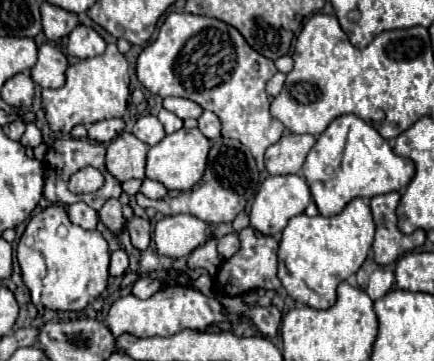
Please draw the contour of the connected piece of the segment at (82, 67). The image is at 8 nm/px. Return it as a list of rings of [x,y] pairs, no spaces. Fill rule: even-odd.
[[[109,44],[105,54],[79,60],[65,72],[65,86],[57,90],[43,90],[43,108],[47,124],[57,134],[69,134],[77,124],[91,126],[99,120],[121,118],[127,112],[129,100],[129,64],[117,50],[117,44]]]

